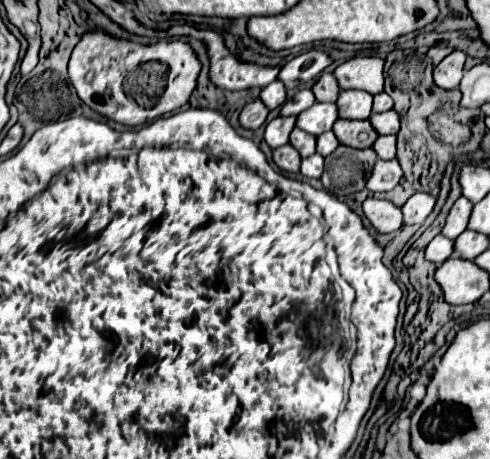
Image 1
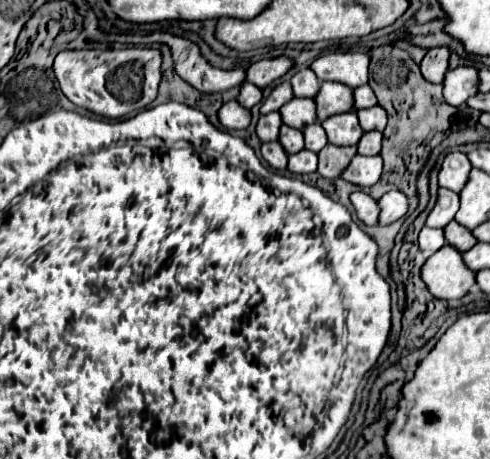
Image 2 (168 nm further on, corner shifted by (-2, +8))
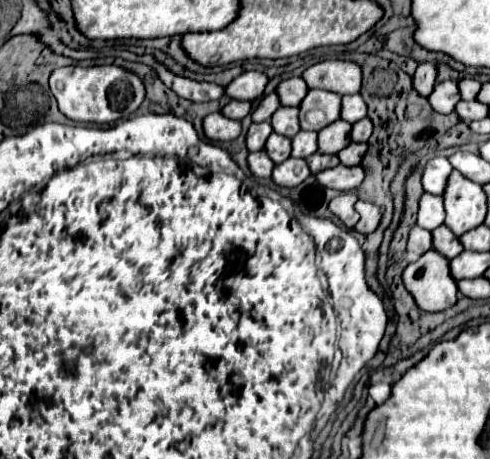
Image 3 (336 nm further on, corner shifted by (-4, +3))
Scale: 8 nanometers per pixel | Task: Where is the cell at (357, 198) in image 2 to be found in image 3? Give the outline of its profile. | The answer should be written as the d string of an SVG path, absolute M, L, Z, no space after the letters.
M342 193L338 197L334 197L328 203L330 213L334 213L346 227L354 227L358 221L358 213L354 211L354 203L356 203L356 195L354 193Z

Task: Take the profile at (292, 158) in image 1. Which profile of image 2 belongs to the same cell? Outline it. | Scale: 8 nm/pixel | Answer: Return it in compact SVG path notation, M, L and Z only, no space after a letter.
M280 142L262 144L262 156L276 170L284 170L288 166L288 154L284 152L284 148L280 148Z

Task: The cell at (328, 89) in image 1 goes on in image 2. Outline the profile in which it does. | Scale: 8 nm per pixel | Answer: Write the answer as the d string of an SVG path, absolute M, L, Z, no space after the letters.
M302 68L300 72L296 72L290 82L294 88L294 96L314 98L316 92L320 90L320 80L316 80L316 74L310 68Z

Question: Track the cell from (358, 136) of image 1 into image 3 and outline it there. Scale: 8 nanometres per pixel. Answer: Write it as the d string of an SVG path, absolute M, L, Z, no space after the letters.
M338 119L330 123L326 129L318 131L318 153L336 155L350 143L350 123Z

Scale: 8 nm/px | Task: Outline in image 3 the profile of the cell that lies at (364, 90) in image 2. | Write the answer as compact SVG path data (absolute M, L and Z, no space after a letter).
M346 95L342 97L342 109L340 117L348 123L356 123L366 117L366 103L360 95Z

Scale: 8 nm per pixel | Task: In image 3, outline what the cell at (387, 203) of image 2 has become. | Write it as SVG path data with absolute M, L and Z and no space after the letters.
M356 201L354 209L360 213L360 221L354 225L354 231L362 233L362 235L372 233L378 227L378 223L380 223L382 209L376 207L376 205L370 205L366 201Z

